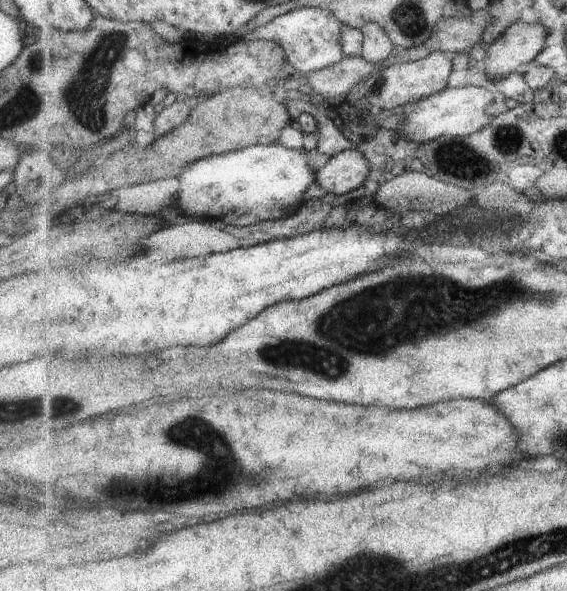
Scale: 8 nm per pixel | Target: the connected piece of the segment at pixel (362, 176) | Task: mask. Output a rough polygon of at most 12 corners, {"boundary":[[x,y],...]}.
{"boundary":[[352,147],[315,172],[320,187],[343,194],[362,187],[370,170]]}

